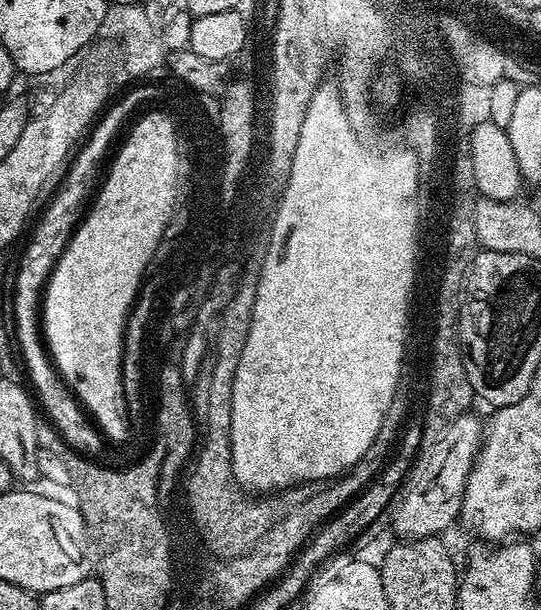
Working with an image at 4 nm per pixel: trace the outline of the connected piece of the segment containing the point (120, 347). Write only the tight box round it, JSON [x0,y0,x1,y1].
[41,113,175,442]

